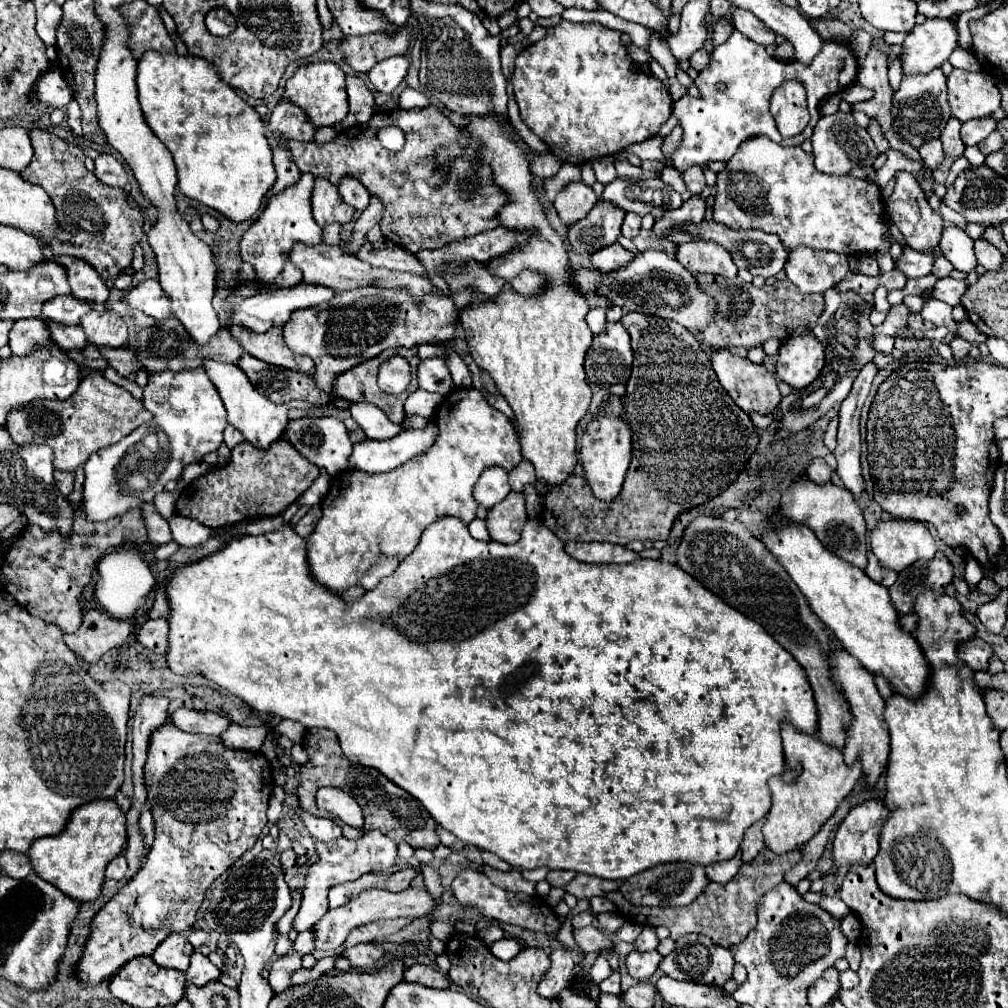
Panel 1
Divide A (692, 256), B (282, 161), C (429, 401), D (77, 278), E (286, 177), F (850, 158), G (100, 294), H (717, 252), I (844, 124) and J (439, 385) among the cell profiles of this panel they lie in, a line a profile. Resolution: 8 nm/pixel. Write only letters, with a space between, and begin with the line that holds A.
A H
B E
C
D G
F I
J

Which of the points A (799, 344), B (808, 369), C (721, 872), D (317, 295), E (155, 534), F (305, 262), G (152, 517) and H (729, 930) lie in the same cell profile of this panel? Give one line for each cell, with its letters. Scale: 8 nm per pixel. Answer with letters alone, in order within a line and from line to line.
A B
C
D
E G
F
H

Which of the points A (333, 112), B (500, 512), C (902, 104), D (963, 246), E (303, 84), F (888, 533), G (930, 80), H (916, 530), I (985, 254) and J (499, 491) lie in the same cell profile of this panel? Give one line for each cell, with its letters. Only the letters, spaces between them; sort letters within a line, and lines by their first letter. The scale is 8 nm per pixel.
A E
B
C G
D
F H
I
J

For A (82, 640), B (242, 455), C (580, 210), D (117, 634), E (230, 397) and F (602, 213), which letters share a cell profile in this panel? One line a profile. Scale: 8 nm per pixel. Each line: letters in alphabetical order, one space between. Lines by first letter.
A D
B
C
E
F

